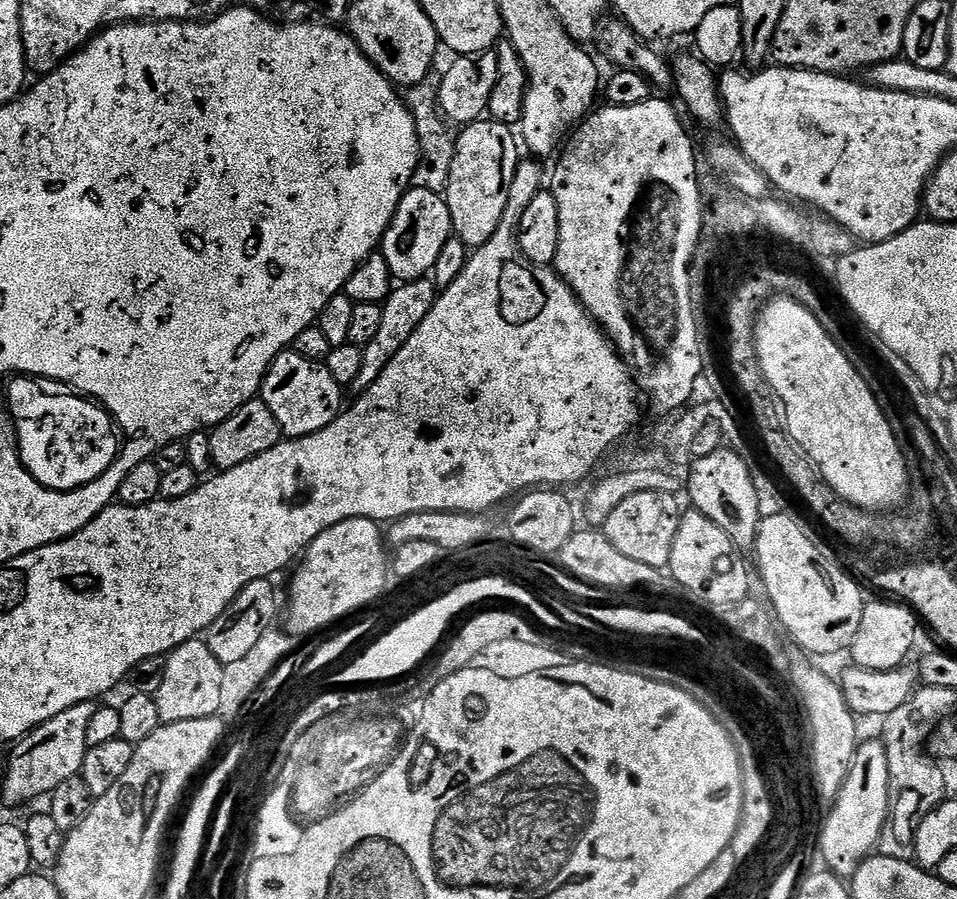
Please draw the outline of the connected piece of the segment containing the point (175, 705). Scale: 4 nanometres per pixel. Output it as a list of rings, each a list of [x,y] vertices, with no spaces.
[[[200,638],[186,641],[168,654],[165,664],[166,675],[155,697],[161,723],[178,723],[217,715],[224,666],[210,653],[207,641]]]

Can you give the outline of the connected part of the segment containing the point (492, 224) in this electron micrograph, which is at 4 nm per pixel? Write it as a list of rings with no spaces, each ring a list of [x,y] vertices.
[[[481,118],[473,124],[463,125],[455,137],[456,153],[450,166],[446,199],[455,239],[470,250],[483,249],[494,230],[498,230],[502,210],[506,210],[510,182],[518,163],[516,144],[511,140],[512,131],[502,122]]]

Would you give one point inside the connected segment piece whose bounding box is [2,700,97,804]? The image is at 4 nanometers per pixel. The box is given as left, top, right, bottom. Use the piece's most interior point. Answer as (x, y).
(54, 750)

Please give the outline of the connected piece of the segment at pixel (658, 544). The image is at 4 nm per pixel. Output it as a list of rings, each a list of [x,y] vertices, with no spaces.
[[[648,490],[646,493],[631,494],[625,501],[614,507],[613,513],[606,518],[602,531],[614,547],[633,562],[643,562],[645,566],[654,566],[661,570],[668,568],[670,550],[674,550],[674,537],[682,515],[678,496],[674,493],[662,493]]]

